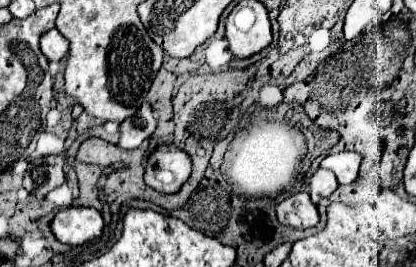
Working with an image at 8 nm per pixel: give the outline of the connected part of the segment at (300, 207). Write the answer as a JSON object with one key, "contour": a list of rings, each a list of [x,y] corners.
{"contour":[[[297,192],[277,204],[277,220],[283,226],[291,228],[311,228],[319,222],[315,204],[309,198],[309,192]]]}

